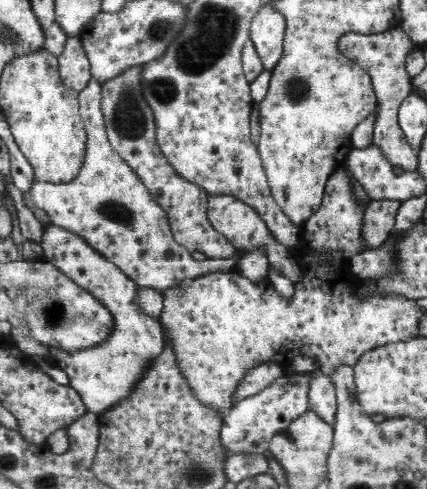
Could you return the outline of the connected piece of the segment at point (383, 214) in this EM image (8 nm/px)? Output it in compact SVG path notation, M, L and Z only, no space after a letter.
M374 200L367 204L363 214L363 245L367 249L377 248L392 233L397 211L400 209L397 200Z

